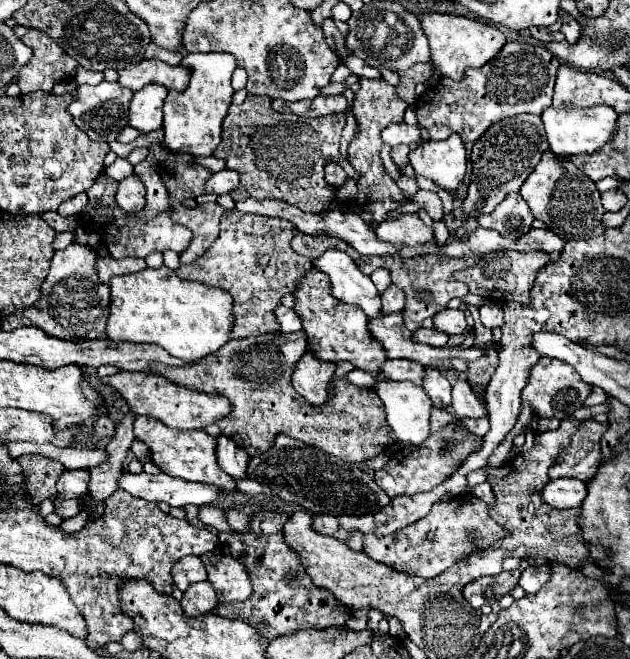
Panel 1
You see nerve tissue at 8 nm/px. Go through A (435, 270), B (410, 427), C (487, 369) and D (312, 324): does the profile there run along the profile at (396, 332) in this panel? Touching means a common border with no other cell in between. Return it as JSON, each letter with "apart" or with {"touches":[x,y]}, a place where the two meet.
{"A":{"touches":[405,324]},"B":"apart","C":{"touches":[482,355]},"D":{"touches":[377,339]}}

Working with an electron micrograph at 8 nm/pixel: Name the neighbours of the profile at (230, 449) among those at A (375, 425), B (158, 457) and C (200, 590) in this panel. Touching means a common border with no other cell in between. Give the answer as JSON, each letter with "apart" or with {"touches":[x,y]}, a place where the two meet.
{"A":{"touches":[237,443]},"B":{"touches":[217,461]},"C":"apart"}

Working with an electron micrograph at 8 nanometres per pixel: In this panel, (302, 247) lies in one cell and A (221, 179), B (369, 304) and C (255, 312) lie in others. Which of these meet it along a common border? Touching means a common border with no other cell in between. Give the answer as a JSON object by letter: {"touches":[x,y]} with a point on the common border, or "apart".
{"A":"apart","B":{"touches":[323,252]},"C":{"touches":[296,251]}}

